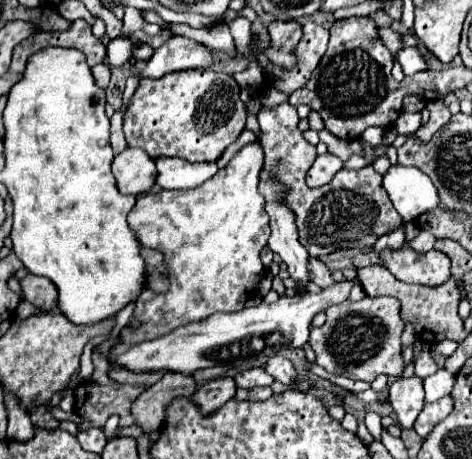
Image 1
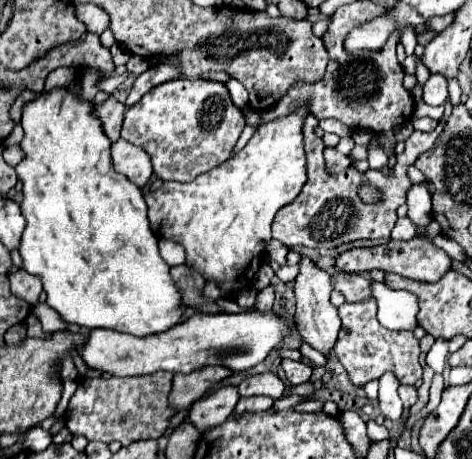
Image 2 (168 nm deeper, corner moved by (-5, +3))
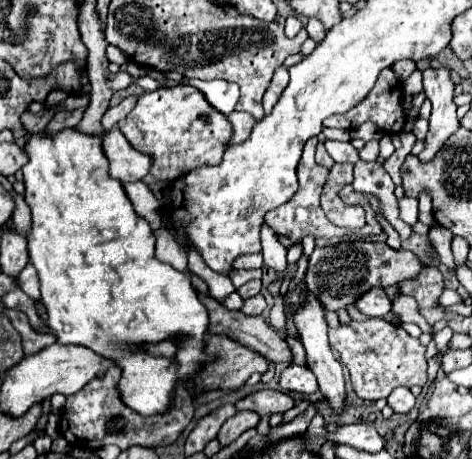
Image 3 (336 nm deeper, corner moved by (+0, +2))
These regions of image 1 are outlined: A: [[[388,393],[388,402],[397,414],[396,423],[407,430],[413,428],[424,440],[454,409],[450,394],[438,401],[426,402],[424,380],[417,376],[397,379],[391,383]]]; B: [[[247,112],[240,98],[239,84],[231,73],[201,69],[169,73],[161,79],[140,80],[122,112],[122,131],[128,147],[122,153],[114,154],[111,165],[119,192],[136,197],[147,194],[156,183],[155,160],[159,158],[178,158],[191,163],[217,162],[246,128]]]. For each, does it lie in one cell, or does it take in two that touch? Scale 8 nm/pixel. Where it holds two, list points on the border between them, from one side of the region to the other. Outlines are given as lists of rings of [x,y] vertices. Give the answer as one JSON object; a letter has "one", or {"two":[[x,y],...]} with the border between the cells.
{"A":{"two":[[425,401],[412,424],[413,427]]},"B":{"two":[[128,147],[141,147],[154,160]]}}

